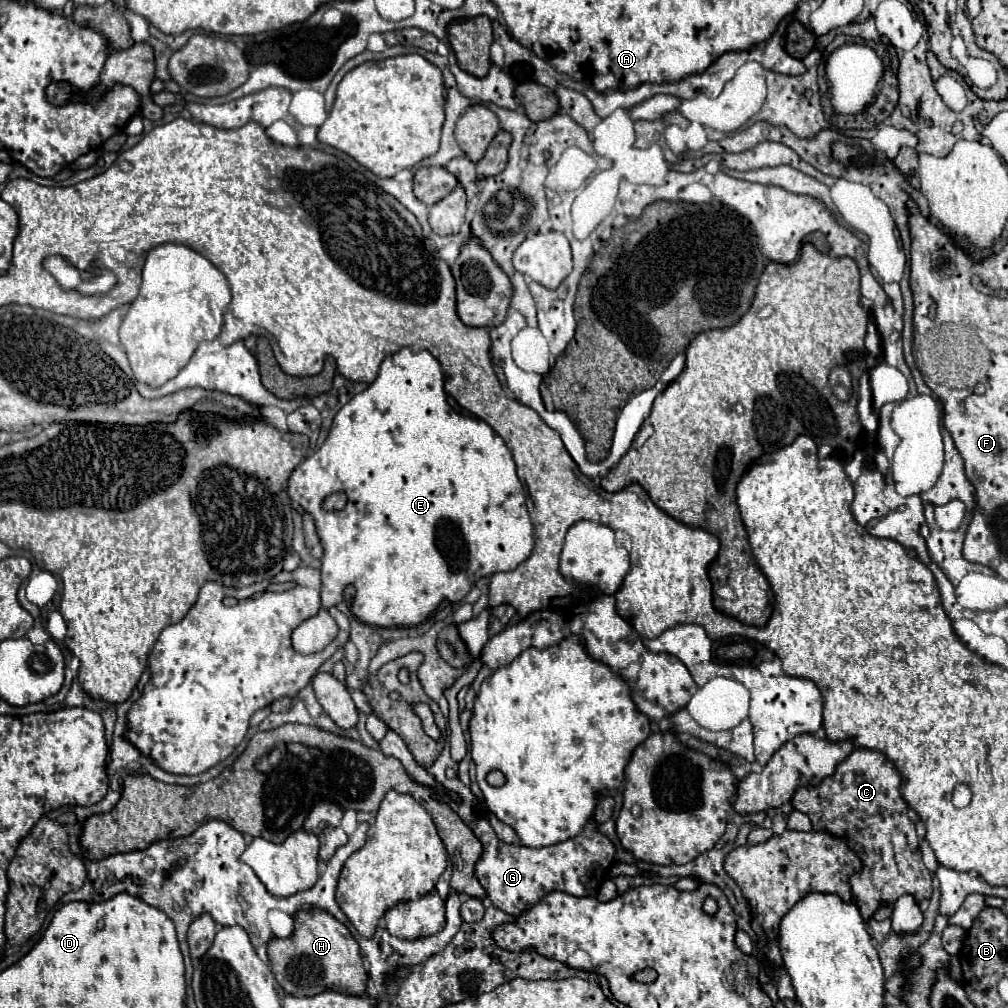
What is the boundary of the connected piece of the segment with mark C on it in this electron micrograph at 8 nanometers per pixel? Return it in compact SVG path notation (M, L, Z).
M855 748L833 776L813 788L799 788L791 800L795 810L811 818L813 830L843 834L861 858L863 870L849 878L849 886L863 920L871 920L879 906L893 906L905 894L911 894L917 902L931 898L933 874L921 862L915 822L899 788L901 774L883 752Z

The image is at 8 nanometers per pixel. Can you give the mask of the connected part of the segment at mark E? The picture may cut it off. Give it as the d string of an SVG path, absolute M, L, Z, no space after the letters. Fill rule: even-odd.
M403 348L395 356L387 356L379 368L377 380L367 390L363 390L361 394L351 398L335 414L335 420L333 420L333 426L329 430L325 444L313 456L305 458L291 472L289 484L287 484L289 498L315 518L315 526L317 526L317 532L319 532L319 538L321 538L323 550L325 550L323 560L321 560L323 562L323 566L321 566L323 608L337 606L343 600L345 584L353 584L357 590L357 596L353 600L353 614L361 622L365 622L369 626L381 626L381 628L417 626L417 624L425 622L443 600L461 602L469 594L469 590L473 588L473 584L477 580L481 580L485 576L493 576L497 572L513 570L529 558L533 544L535 544L535 528L533 528L533 522L527 512L525 490L521 488L521 482L515 474L515 462L511 458L511 452L507 450L505 442L495 434L495 430L487 422L483 422L479 418L471 418L471 416L465 418L465 416L457 414L445 400L443 384L445 384L445 378L443 378L441 366L427 350L411 352L409 348ZM335 492L345 492L349 502L339 512L325 512L321 504L327 496L331 496Z

